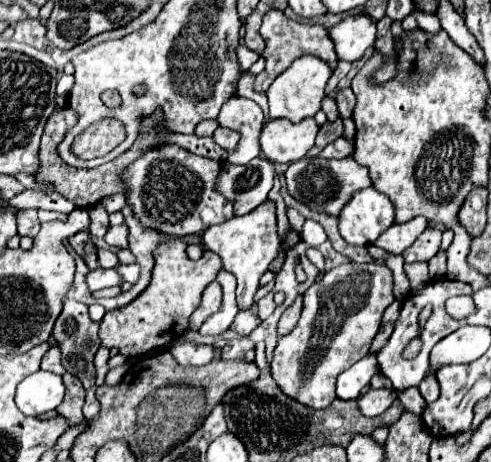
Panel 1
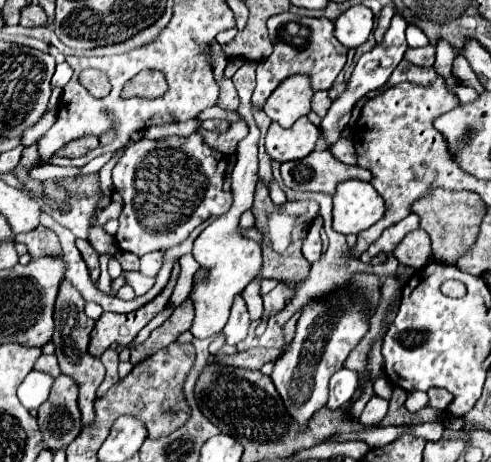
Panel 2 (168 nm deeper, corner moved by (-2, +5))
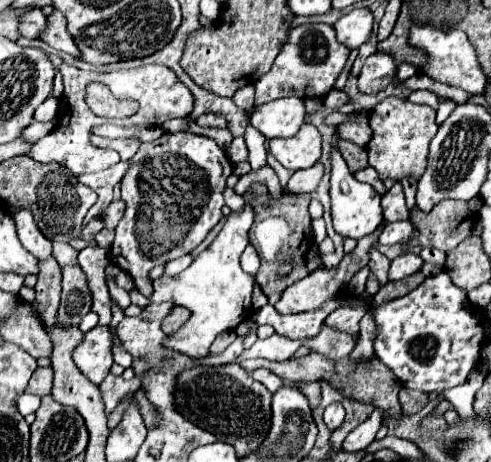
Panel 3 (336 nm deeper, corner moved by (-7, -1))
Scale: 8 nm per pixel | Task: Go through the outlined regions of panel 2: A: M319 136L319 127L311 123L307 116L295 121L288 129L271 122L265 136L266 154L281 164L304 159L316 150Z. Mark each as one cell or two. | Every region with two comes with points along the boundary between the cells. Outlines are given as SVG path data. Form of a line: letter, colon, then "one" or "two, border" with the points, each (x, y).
A: one

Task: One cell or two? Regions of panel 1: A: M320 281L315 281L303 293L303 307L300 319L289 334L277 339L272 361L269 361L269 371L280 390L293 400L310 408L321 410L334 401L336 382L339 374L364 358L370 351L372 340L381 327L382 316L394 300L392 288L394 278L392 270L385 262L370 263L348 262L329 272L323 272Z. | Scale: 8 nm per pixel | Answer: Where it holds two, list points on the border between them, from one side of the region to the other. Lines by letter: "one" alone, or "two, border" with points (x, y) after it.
A: one

